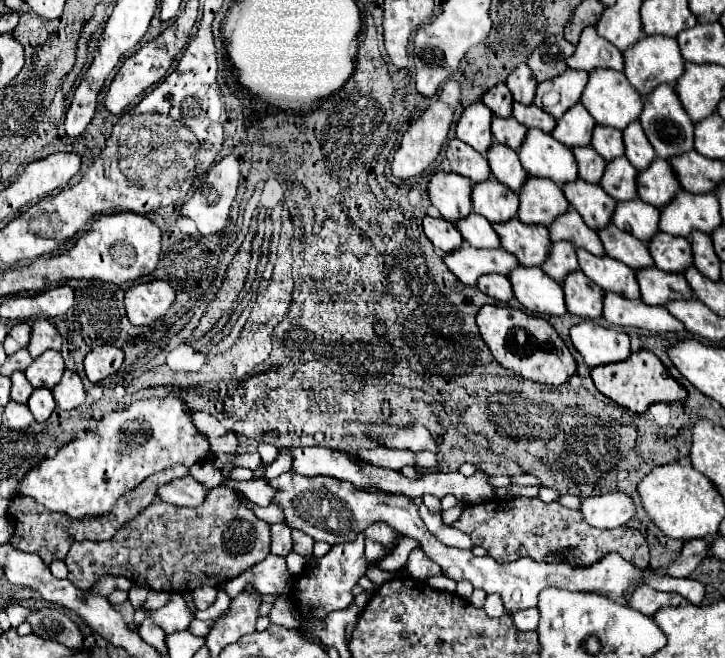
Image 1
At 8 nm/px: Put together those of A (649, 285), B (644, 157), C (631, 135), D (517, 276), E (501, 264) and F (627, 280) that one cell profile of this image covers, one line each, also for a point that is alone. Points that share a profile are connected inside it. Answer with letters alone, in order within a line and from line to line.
A
B C
D
E
F

